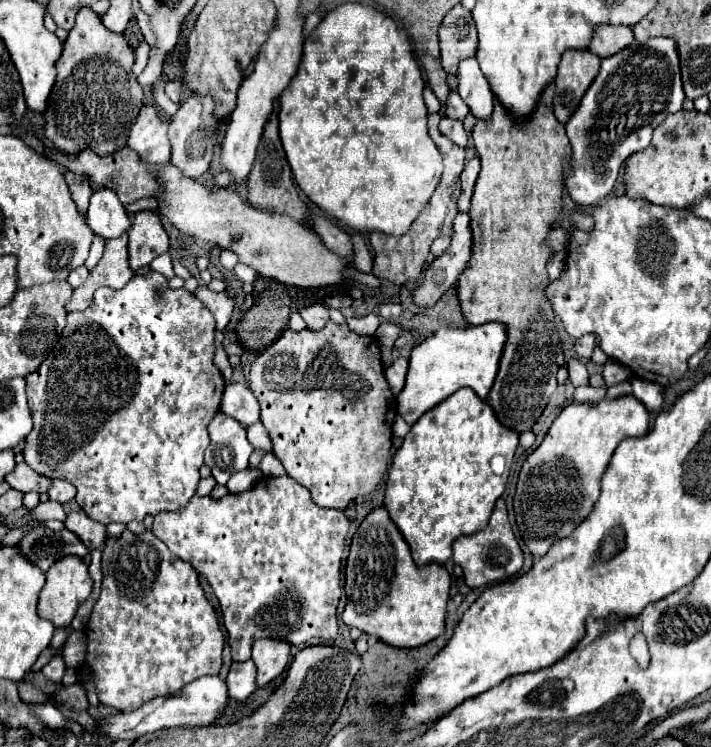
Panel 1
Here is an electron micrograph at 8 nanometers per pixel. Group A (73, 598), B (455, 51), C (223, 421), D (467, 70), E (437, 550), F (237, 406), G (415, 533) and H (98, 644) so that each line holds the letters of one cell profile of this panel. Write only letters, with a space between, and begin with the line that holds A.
A
B
C
D
E G
F
H

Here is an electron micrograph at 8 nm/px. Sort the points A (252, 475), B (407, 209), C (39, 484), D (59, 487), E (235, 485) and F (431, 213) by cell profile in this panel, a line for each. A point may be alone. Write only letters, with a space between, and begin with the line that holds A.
A E
B
C
D
F

